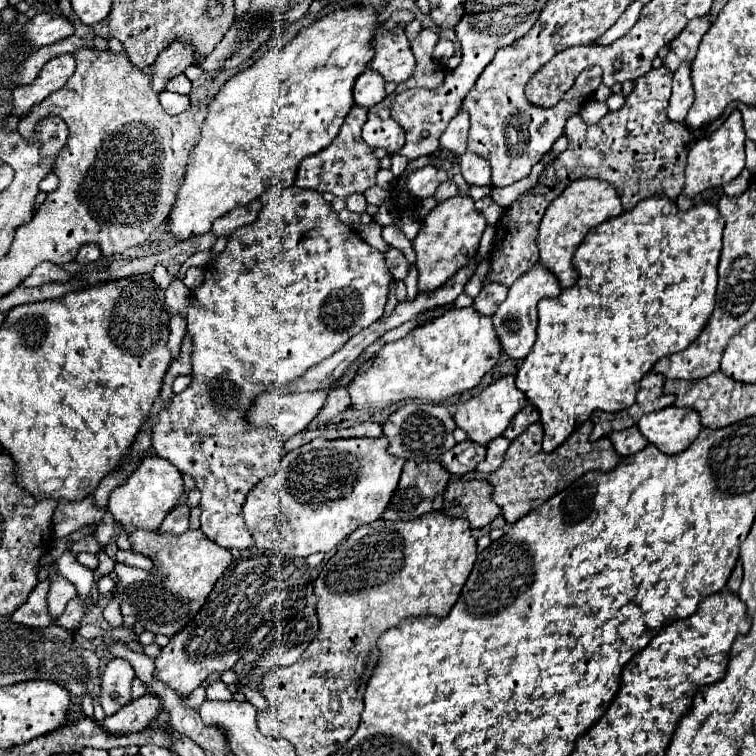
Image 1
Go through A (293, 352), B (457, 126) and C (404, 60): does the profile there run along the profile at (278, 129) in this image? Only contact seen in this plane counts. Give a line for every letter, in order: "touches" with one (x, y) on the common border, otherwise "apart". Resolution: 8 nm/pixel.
A: touches (273, 185)
B: apart
C: touches (373, 45)

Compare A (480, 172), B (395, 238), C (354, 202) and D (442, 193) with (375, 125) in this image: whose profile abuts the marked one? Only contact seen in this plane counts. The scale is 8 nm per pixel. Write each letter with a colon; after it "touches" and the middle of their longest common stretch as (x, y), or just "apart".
A: apart
B: apart
C: apart
D: apart

